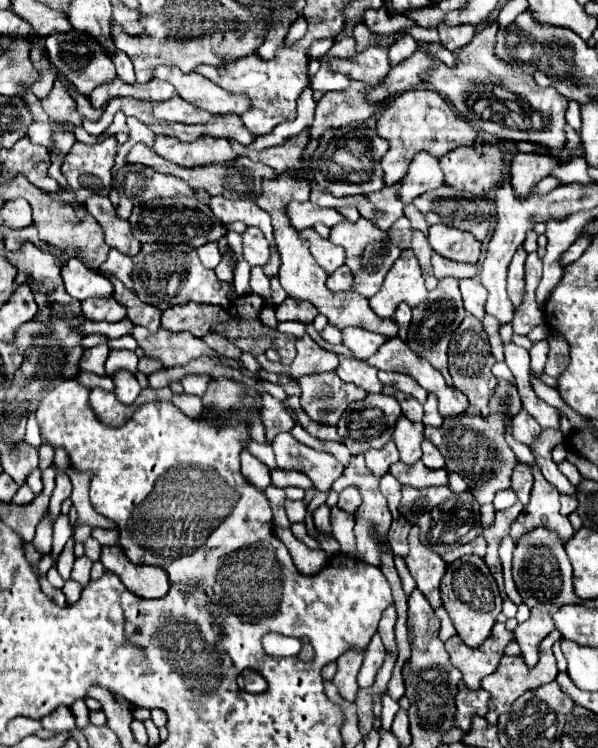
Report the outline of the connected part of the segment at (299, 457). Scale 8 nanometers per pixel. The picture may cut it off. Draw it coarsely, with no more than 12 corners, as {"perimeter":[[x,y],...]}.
{"perimeter":[[275,437],[279,469],[301,471],[319,489],[345,469],[333,455]]}

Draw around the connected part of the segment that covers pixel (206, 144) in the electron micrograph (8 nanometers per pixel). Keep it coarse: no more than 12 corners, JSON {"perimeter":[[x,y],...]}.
{"perimeter":[[155,139],[155,153],[177,165],[237,159],[225,139]]}

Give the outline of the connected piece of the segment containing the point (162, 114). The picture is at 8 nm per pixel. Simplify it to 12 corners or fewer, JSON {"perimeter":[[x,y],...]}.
{"perimeter":[[179,95],[155,103],[155,117],[171,123],[207,123],[215,115],[185,103]]}

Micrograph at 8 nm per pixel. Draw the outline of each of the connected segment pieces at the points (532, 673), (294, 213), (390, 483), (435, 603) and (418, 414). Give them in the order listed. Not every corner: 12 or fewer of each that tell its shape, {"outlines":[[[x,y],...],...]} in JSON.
{"outlines":[[[555,629],[541,641],[541,657],[501,657],[481,687],[491,695],[489,723],[511,709],[517,697],[557,677]],[[309,201],[287,205],[287,215],[297,231],[323,223],[345,221],[337,209]],[[388,472],[379,488],[392,518],[400,518],[402,485]],[[409,531],[407,567],[433,609],[441,607],[439,581],[447,563]],[[417,399],[401,401],[403,415],[409,421],[423,419],[423,407]]]}

